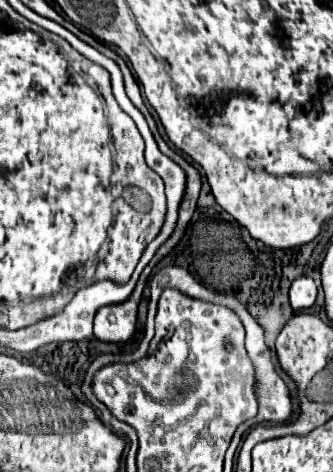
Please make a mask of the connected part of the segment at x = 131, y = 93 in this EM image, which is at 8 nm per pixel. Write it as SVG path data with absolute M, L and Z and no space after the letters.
M126 70L126 72L122 72L122 74L124 74L124 86L126 86L126 94L128 94L128 98L130 98L132 104L146 116L146 120L150 120L152 116L150 116L150 112L148 112L148 108L146 108L142 96L140 96L140 88L138 88L134 76L130 74L130 70Z

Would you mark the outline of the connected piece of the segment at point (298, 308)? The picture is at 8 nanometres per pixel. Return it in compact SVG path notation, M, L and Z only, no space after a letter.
M302 276L296 278L290 286L290 306L294 308L294 312L302 312L312 308L316 302L316 284L312 278Z

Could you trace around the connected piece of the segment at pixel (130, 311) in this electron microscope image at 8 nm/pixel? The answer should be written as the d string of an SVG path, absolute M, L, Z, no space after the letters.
M138 286L132 292L132 298L128 298L128 302L122 302L120 306L106 306L96 314L94 336L100 342L118 344L118 342L128 342L134 336L142 290L144 288Z

